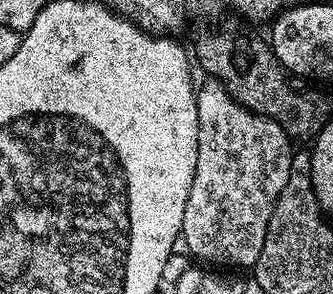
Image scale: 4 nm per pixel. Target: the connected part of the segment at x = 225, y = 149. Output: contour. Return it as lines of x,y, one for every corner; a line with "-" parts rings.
208,78
207,84
198,88
195,100
197,101
197,169
193,173
193,189
189,189
189,201
185,201
185,217
183,218
183,229
181,232
182,246
187,246
186,250
192,256
196,255
196,260
207,265
214,265
219,269
235,269
231,267
254,268
257,257
261,257
261,245
265,245
265,233
269,225
269,217
275,208
277,197
281,197
281,189
285,189
285,181
289,181
289,165
293,154
293,140
290,135
273,121
264,115
253,113
249,108
242,107
240,103
223,88
223,84
217,79

